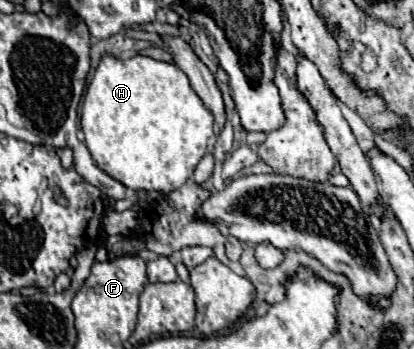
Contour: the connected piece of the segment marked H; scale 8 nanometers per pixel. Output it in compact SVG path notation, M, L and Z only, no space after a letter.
M104 56L102 62L98 64L96 68L96 74L86 90L86 96L84 96L84 106L82 106L82 118L80 118L80 124L82 124L82 132L86 136L86 146L96 162L96 166L100 170L104 170L108 176L112 176L114 180L118 180L120 184L124 184L126 188L132 188L132 190L144 190L144 192L162 192L162 194L170 194L174 190L178 190L190 176L192 176L192 170L196 168L196 164L202 160L202 156L208 152L208 140L210 136L214 134L214 116L210 114L210 110L206 110L206 106L202 104L202 100L198 98L198 94L192 90L190 82L188 82L188 76L176 66L176 64L170 64L170 62L158 62L158 60L152 60L148 56L132 56L128 60L118 60L114 56Z

